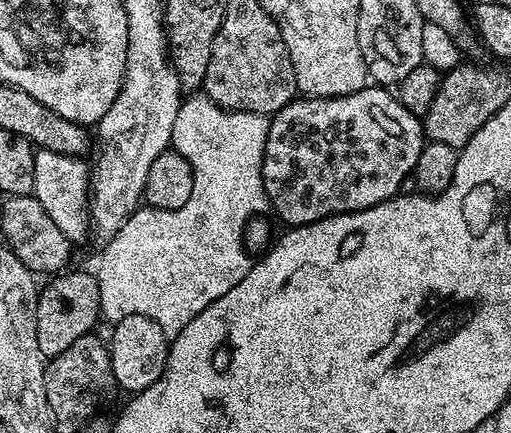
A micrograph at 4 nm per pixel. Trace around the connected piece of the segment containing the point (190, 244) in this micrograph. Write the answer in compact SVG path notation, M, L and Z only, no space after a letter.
M204 92L194 93L182 101L171 132L171 146L191 166L191 197L183 208L174 210L136 209L113 238L104 243L105 251L95 267L104 321L116 324L127 316L147 316L163 328L166 338L172 340L203 312L203 308L207 308L207 304L231 292L231 288L247 276L251 265L249 250L245 249L242 254L233 254L233 250L237 250L237 246L246 248L245 226L270 209L269 197L263 188L263 152L268 131L266 115L224 110Z

